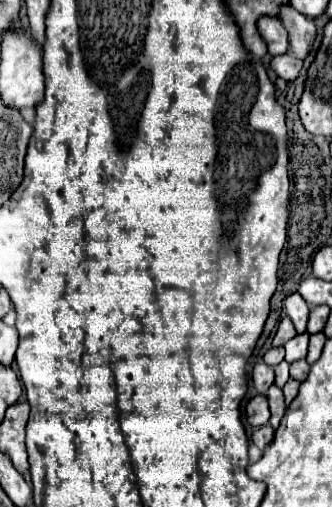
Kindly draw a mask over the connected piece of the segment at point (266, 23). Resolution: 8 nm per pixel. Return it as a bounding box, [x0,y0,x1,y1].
[259,18,289,56]

